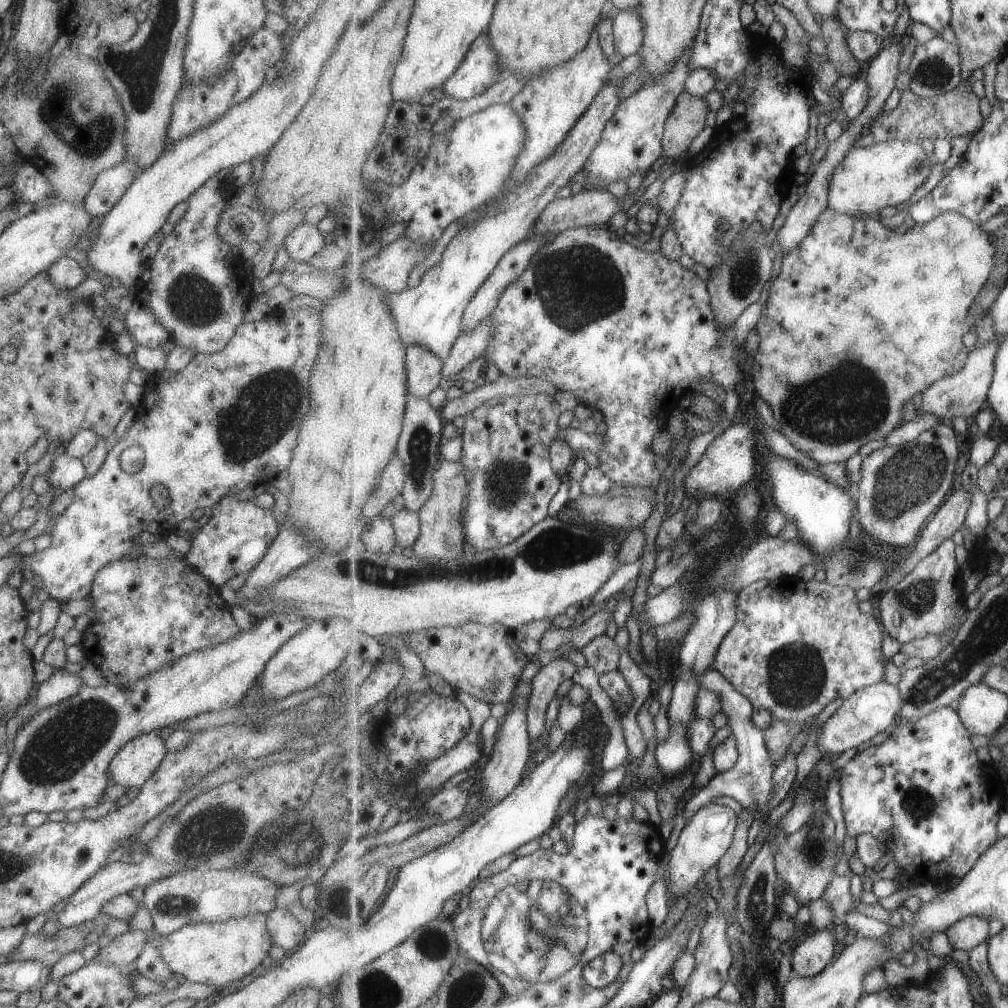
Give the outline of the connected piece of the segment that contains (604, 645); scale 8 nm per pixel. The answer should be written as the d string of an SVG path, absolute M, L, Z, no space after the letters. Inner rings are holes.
M606 634L599 635L581 649L587 664L602 675L609 671L617 670L621 650L619 644Z

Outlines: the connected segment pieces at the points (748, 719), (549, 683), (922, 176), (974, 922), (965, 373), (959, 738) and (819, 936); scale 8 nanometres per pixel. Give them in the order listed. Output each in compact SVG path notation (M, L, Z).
M705 670L705 676L701 676L701 688L714 690L721 696L722 711L729 717L729 726L737 740L740 757L731 770L716 773L707 785L699 790L699 794L687 804L687 810L682 810L683 820L688 823L695 813L710 804L715 796L723 795L730 797L737 807L749 810L755 820L763 819L766 795L772 792L775 766L769 756L764 732L753 722L756 708L751 704L751 700L743 696L719 670Z
M565 658L553 659L543 665L533 678L533 692L531 693L528 714L528 731L531 745L541 740L547 730L547 713L551 700L555 698L557 690L565 680L573 679L577 672L577 664Z
M889 140L866 147L853 146L845 160L837 166L829 188L830 208L839 214L866 216L909 200L917 188L933 172L933 165L919 142Z
M977 914L965 916L948 928L946 933L954 950L969 952L990 939L989 918L983 918Z
M1000 339L995 342L988 342L969 353L969 358L965 368L957 374L942 378L935 382L933 386L929 386L922 395L922 404L919 408L919 417L925 414L933 414L937 418L969 418L975 416L983 409L983 404L988 402L988 390L991 388L995 374L995 360L997 360L997 352L1001 346Z
M950 707L937 708L935 712L923 716L917 722L905 722L899 719L897 727L888 736L888 738L881 744L871 746L868 749L855 755L846 764L846 770L840 781L840 796L841 796L841 810L845 816L845 824L850 836L858 837L863 833L871 833L879 842L881 848L887 850L887 840L891 836L899 836L901 834L901 849L894 854L893 861L897 862L897 866L901 871L909 873L909 878L916 885L925 884L928 881L932 883L944 882L948 877L957 876L960 879L965 878L977 861L988 852L991 846L995 845L999 840L997 834L997 822L999 822L999 812L1003 808L1003 794L997 786L997 770L995 770L995 802L993 802L993 764L983 764L977 758L977 749L973 746L971 740L971 733L967 730L965 723L961 720L960 714Z
M829 926L801 941L792 956L792 971L797 977L821 974L835 958L835 930Z

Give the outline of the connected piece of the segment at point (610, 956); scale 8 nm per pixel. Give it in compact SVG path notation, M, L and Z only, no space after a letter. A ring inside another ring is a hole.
M605 952L601 956L596 956L585 966L585 980L593 988L603 988L617 980L623 965L624 962L621 954Z

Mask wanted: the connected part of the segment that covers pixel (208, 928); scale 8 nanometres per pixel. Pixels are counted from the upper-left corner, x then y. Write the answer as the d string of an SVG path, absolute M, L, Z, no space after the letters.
M249 914L225 921L186 924L157 938L155 952L173 975L181 975L189 982L209 984L221 991L267 959L271 938L265 920L266 914Z

